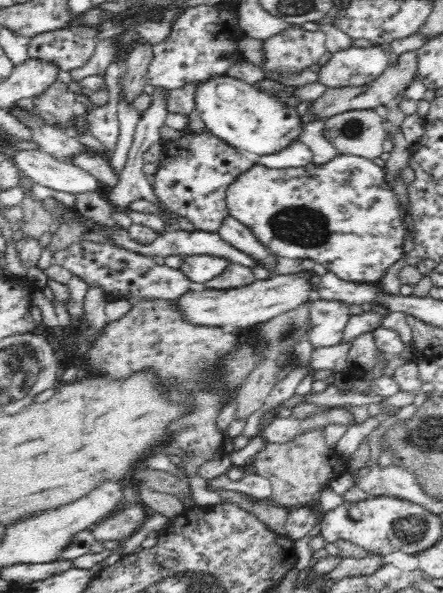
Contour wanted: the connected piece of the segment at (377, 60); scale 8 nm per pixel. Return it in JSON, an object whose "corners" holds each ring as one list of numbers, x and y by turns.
{"corners":[[380,46,355,47,331,55,319,71,317,81,327,88,362,87,371,84,393,62]]}

